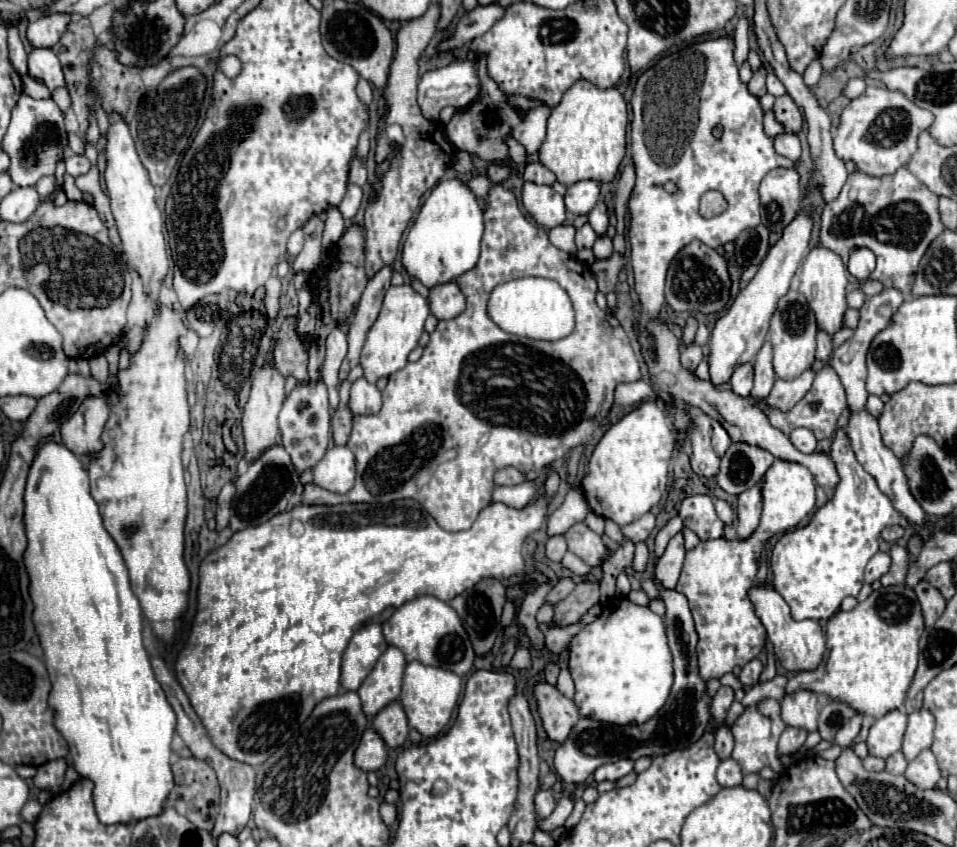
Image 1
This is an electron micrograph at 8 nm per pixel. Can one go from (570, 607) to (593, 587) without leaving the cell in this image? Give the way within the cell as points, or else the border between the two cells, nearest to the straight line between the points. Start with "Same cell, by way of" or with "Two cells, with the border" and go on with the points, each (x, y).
Same cell, by way of (578, 608)

